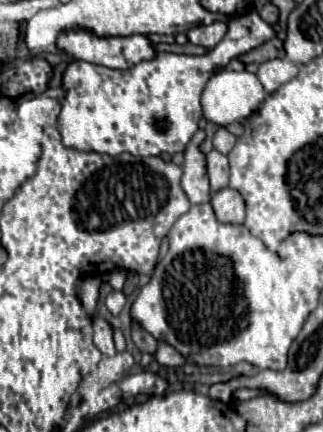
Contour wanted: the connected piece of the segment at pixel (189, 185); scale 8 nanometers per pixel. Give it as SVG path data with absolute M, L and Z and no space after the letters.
M197 130L193 140L187 144L183 152L183 178L181 188L185 190L191 204L203 204L209 202L209 178L205 168L205 154L201 152L199 144L203 142L205 132Z

